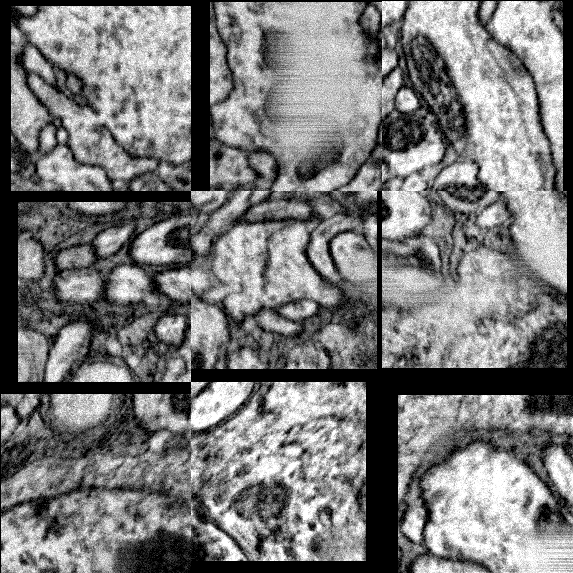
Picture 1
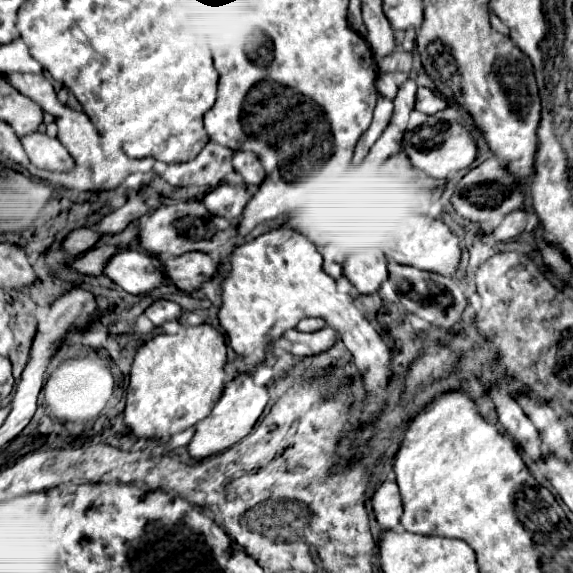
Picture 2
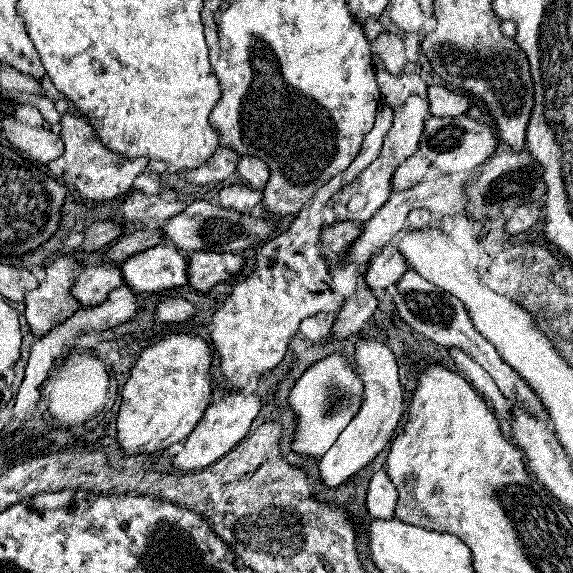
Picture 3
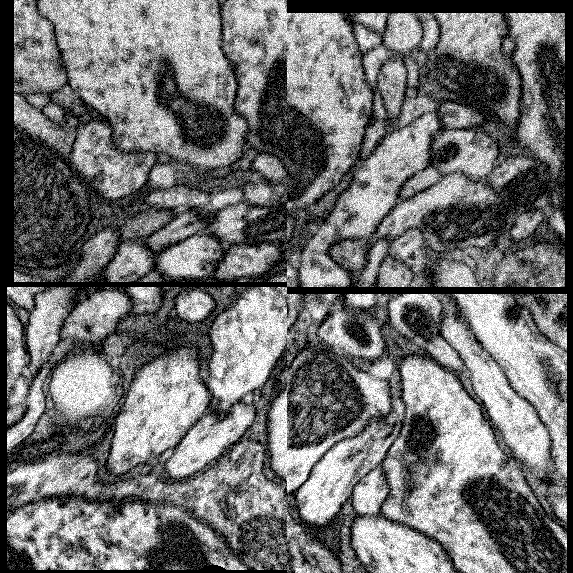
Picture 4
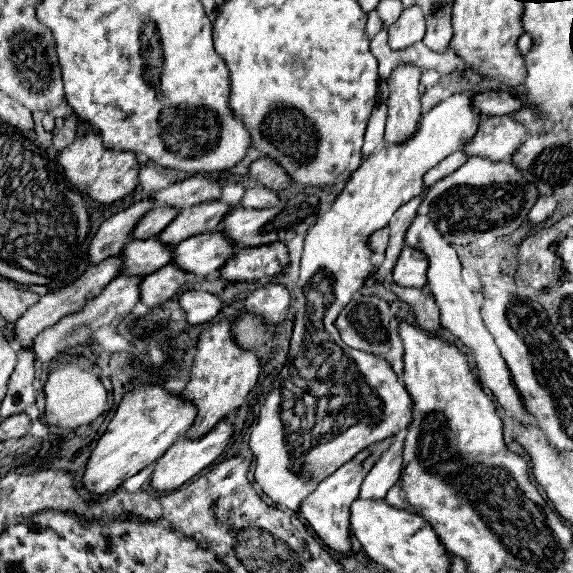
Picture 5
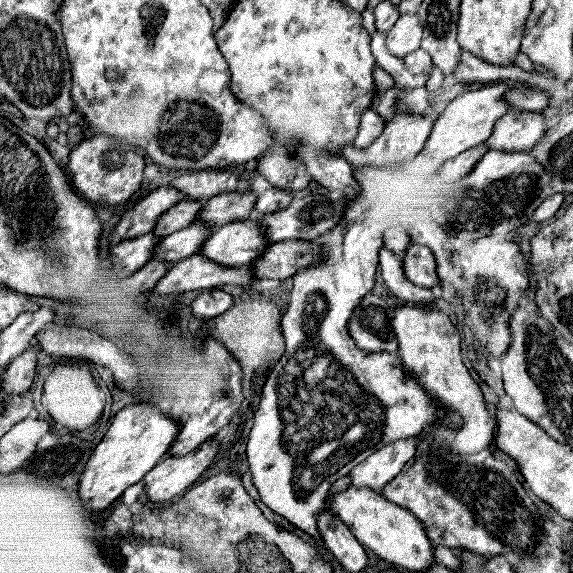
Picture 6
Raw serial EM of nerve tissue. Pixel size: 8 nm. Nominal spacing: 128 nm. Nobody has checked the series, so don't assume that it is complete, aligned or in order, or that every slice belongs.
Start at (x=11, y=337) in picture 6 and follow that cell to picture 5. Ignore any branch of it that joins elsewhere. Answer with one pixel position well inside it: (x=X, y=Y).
(x=52, y=308)

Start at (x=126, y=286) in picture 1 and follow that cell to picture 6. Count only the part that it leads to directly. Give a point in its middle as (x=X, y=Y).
(x=240, y=244)

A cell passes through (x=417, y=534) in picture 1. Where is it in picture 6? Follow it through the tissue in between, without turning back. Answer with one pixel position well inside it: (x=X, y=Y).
(x=375, y=472)

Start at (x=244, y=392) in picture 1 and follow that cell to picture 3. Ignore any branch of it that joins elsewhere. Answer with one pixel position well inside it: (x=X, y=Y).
(x=226, y=423)

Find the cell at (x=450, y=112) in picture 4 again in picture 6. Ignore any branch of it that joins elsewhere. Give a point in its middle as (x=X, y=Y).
(x=528, y=99)

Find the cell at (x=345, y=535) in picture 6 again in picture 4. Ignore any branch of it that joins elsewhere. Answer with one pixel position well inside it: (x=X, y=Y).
(x=319, y=501)

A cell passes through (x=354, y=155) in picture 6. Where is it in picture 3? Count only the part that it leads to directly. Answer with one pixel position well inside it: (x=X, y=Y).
(x=389, y=47)

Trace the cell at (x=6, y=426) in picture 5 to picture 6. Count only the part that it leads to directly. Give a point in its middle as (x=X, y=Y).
(x=16, y=449)

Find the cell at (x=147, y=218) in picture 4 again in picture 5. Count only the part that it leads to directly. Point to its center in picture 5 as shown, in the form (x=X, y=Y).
(x=150, y=226)

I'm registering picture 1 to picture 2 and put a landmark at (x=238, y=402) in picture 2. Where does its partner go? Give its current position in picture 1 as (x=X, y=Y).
(x=221, y=389)

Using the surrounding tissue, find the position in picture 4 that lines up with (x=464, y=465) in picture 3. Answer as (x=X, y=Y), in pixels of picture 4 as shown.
(x=457, y=472)

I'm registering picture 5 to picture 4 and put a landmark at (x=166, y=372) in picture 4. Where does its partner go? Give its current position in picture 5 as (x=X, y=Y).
(x=159, y=376)

